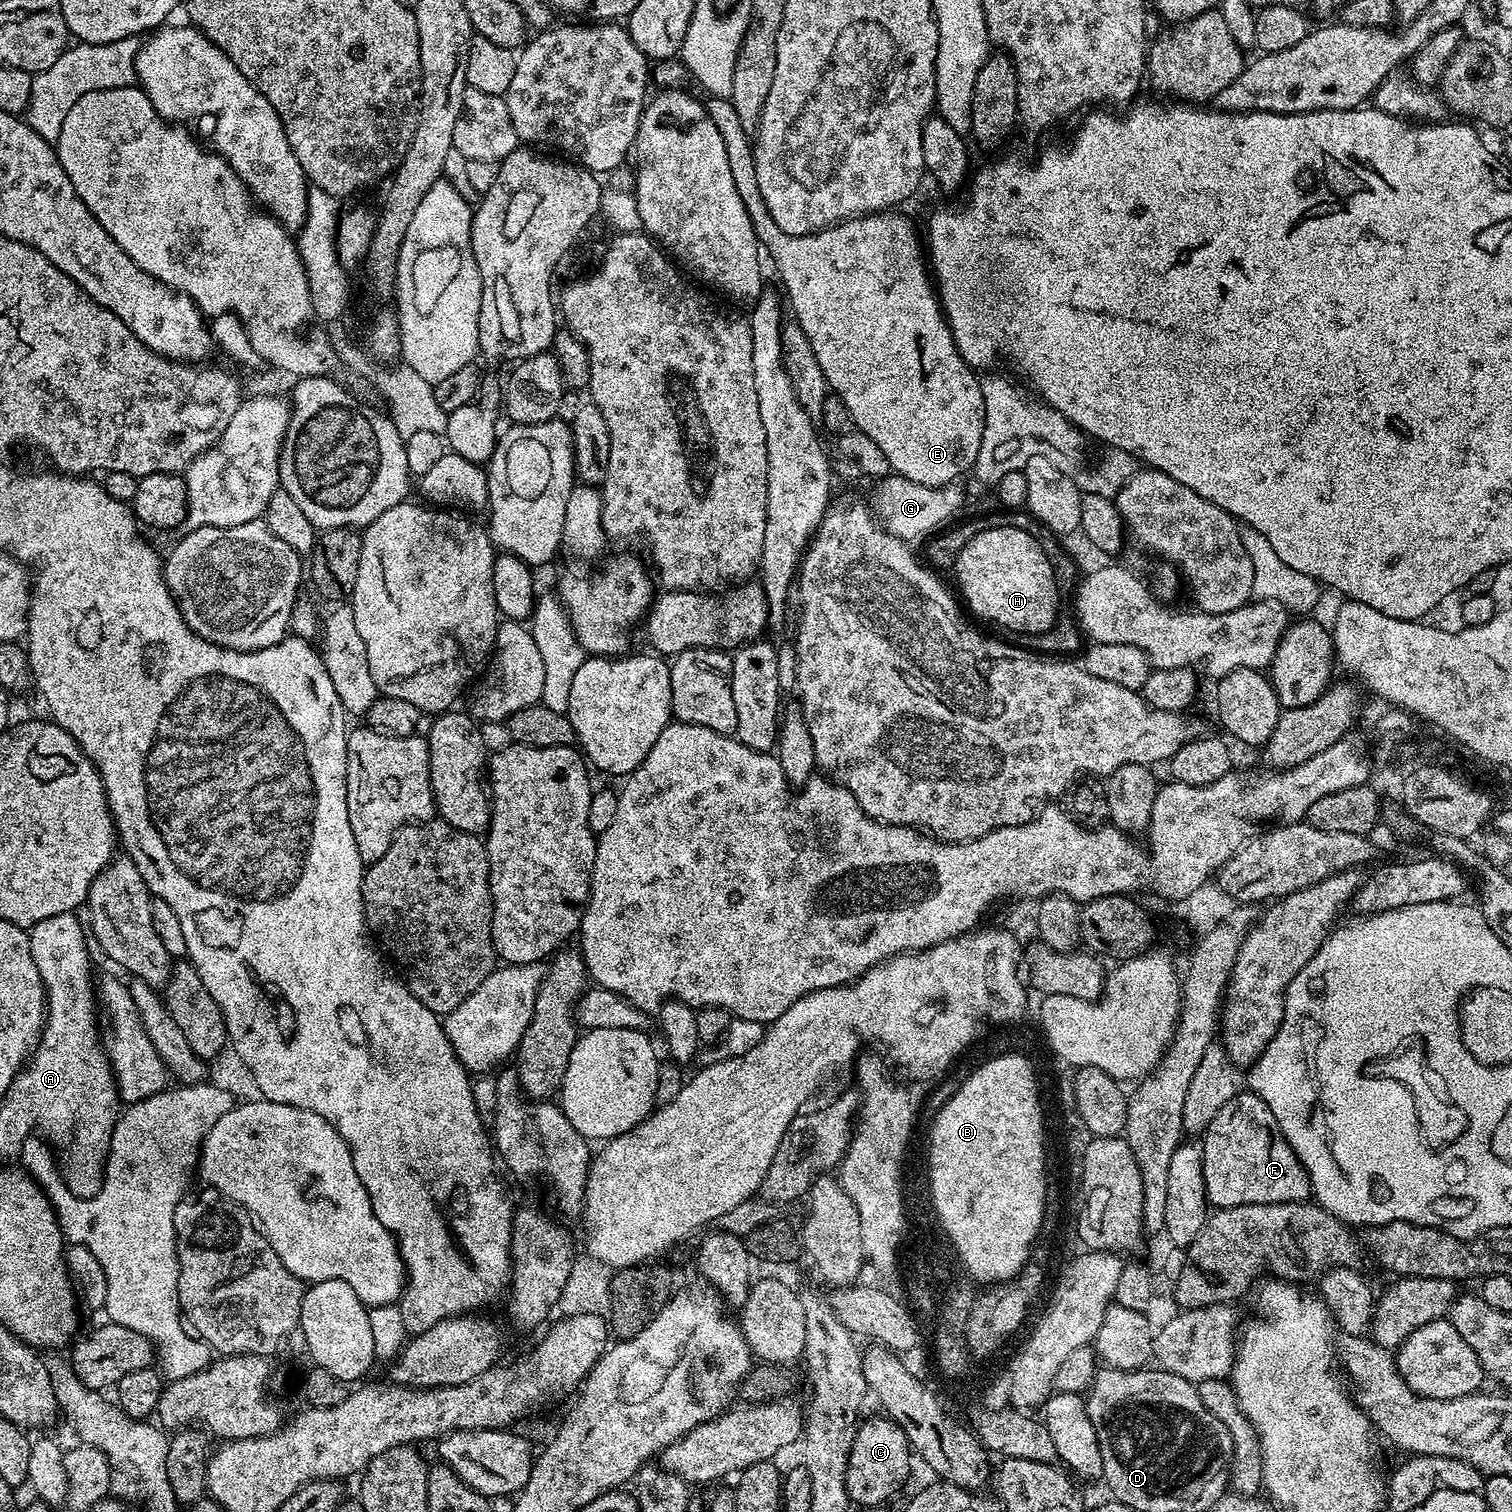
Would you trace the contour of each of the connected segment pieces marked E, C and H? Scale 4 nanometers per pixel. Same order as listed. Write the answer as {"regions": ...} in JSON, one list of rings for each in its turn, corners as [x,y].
{"regions":[[[[900,210],[870,212],[811,236],[778,242],[770,260],[788,291],[794,322],[806,334],[829,389],[846,402],[853,425],[878,442],[892,472],[928,487],[955,485],[959,476],[969,475],[976,467],[984,429],[980,376],[958,352],[915,226]]],[[[883,1414],[872,1416],[866,1422],[864,1420],[857,1427],[846,1466],[845,1486],[849,1501],[864,1508],[886,1503],[903,1486],[912,1460],[914,1456],[906,1434],[897,1424]]],[[[998,526],[978,533],[962,546],[956,555],[954,572],[956,584],[960,587],[959,595],[964,595],[963,603],[968,603],[967,611],[980,620],[989,620],[992,624],[1001,624],[1012,632],[1025,632],[1025,637],[1040,635],[1050,630],[1061,615],[1060,597],[1062,591],[1055,582],[1054,570],[1049,559],[1043,553],[1038,541],[1025,530],[1015,529],[1014,526]]]]}

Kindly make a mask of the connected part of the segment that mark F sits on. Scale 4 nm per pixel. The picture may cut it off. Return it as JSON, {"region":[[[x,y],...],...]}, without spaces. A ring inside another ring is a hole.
{"region":[[[1240,1090],[1210,1121],[1202,1133],[1204,1157],[1202,1174],[1206,1178],[1208,1203],[1213,1209],[1247,1204],[1285,1204],[1286,1202],[1305,1203],[1312,1196],[1312,1183],[1298,1154],[1290,1146],[1274,1118],[1274,1110],[1253,1092]]]}

